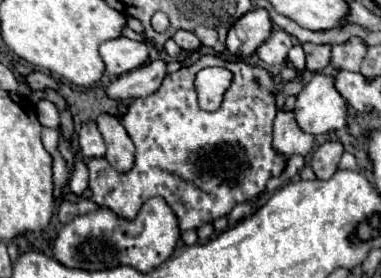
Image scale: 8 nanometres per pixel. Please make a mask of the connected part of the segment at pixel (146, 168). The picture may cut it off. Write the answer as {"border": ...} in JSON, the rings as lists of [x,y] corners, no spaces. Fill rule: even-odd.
{"border":[[[207,54],[201,60],[197,60],[191,66],[183,66],[177,72],[171,72],[165,76],[161,88],[145,98],[135,98],[127,112],[121,114],[121,122],[125,122],[125,130],[131,136],[137,152],[135,152],[135,164],[129,172],[119,174],[111,168],[111,164],[105,158],[91,158],[87,162],[89,166],[89,188],[91,188],[91,202],[97,206],[105,206],[113,210],[119,218],[135,218],[139,214],[139,208],[145,204],[145,200],[156,196],[164,197],[171,206],[173,214],[177,216],[179,230],[197,230],[203,224],[209,224],[221,216],[231,212],[235,204],[249,202],[257,198],[263,190],[269,178],[279,176],[287,166],[287,156],[281,152],[275,152],[273,148],[273,120],[275,120],[275,78],[263,70],[261,66],[247,64],[245,60],[229,62],[223,60],[217,54]],[[203,66],[225,66],[233,72],[233,84],[227,90],[227,98],[223,106],[217,112],[203,112],[197,106],[197,94],[193,88],[193,76]]]}

